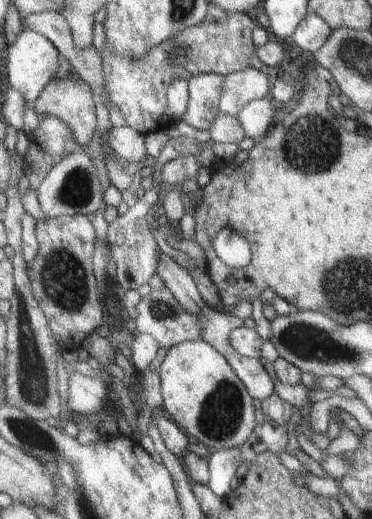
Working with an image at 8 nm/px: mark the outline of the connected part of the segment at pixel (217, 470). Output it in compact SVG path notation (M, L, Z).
M243 447L235 449L216 450L211 456L211 481L209 487L215 493L225 499L233 491L233 479L237 477L237 471L241 462Z

